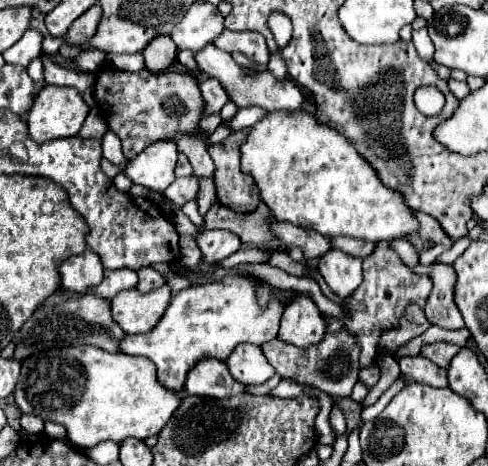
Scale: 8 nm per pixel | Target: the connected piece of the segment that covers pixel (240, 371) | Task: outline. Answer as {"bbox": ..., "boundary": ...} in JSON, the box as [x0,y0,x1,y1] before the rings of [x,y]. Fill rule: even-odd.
{"bbox":[225,343,275,385],"boundary":[[[241,343],[237,345],[237,349],[233,349],[225,363],[237,381],[247,385],[261,385],[275,375],[273,365],[263,355],[265,353],[259,345]]]}

